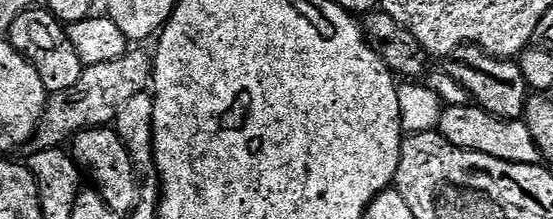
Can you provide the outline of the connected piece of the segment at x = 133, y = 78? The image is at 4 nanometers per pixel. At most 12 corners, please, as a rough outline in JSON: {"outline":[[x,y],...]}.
{"outline":[[129,48],[53,93],[34,134],[54,149],[107,126],[145,92],[152,57]]}

